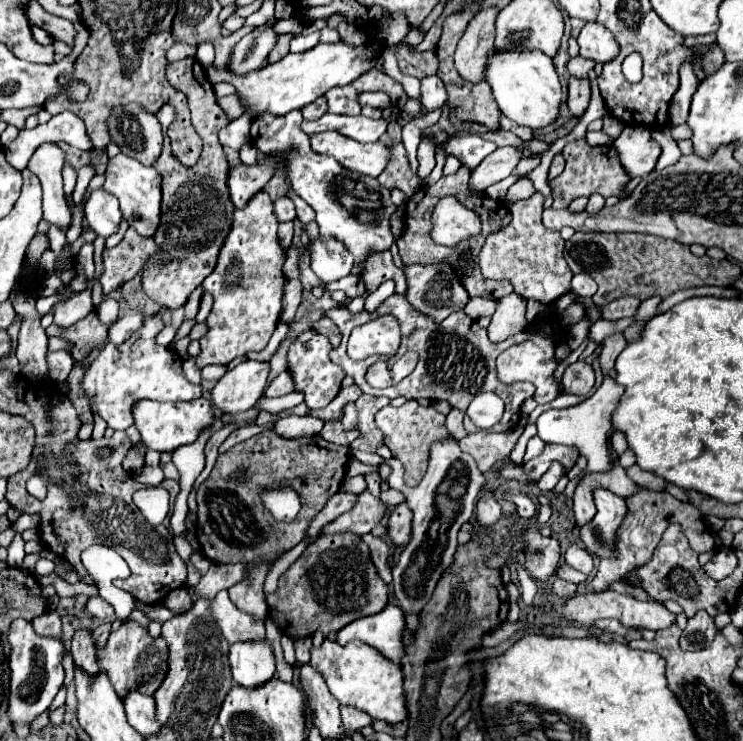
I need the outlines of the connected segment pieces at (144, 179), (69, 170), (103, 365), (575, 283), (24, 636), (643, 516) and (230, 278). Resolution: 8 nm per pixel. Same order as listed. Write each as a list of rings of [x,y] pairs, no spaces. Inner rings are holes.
[[[116,155],[114,159],[108,159],[104,189],[118,197],[122,215],[142,237],[154,237],[162,203],[162,175],[158,175],[154,167],[144,167],[140,161],[134,161],[126,155]]]
[[[66,163],[62,169],[62,175],[64,175],[64,191],[66,191],[66,195],[72,195],[74,185],[76,185],[76,169]]]
[[[146,315],[142,327],[138,329],[138,333],[134,333],[134,337],[130,337],[128,341],[124,341],[120,345],[106,343],[102,347],[100,355],[84,371],[82,391],[88,397],[88,407],[90,407],[92,415],[100,415],[108,423],[108,427],[126,431],[134,423],[134,417],[132,417],[134,401],[142,401],[142,399],[152,399],[152,401],[192,401],[192,399],[200,397],[200,385],[190,383],[182,373],[182,359],[176,353],[172,353],[172,349],[162,347],[162,345],[156,343],[156,335],[162,329],[164,329],[164,323],[162,323],[160,315]]]
[[[578,273],[572,277],[572,291],[578,297],[592,297],[596,293],[596,281],[586,273]]]
[[[24,619],[12,621],[8,641],[12,645],[10,653],[10,669],[12,669],[12,681],[10,681],[10,705],[8,705],[8,717],[14,725],[18,723],[32,723],[40,713],[44,713],[58,689],[64,683],[64,645],[58,637],[40,637],[32,629],[32,625]]]
[[[640,487],[640,491],[636,495],[626,497],[626,505],[628,505],[630,515],[624,519],[624,523],[618,531],[618,557],[612,557],[610,561],[608,559],[600,561],[598,575],[592,579],[594,591],[604,591],[608,583],[622,581],[624,575],[632,573],[632,569],[648,563],[656,545],[662,539],[662,533],[672,523],[678,523],[682,527],[682,533],[688,537],[688,541],[692,541],[692,549],[696,553],[704,553],[704,551],[710,551],[716,547],[712,533],[706,529],[706,525],[702,521],[700,509],[694,507],[692,503],[682,503],[676,497],[672,497],[670,493],[656,493],[656,491],[648,491],[648,489]]]
[[[266,191],[256,193],[246,207],[234,211],[230,233],[220,249],[218,265],[202,283],[204,291],[214,297],[214,307],[206,319],[208,333],[200,339],[200,353],[194,357],[202,369],[206,365],[228,365],[248,351],[262,351],[272,337],[282,309],[284,255],[278,243],[278,221],[272,199]]]

